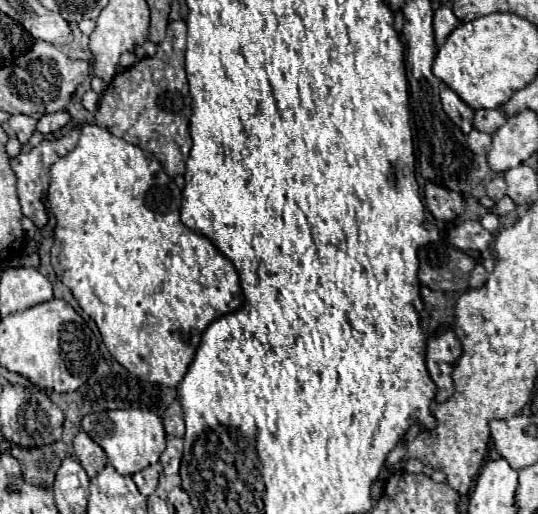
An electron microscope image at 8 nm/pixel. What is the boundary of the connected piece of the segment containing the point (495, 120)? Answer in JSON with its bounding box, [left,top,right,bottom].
[473,110,507,134]

